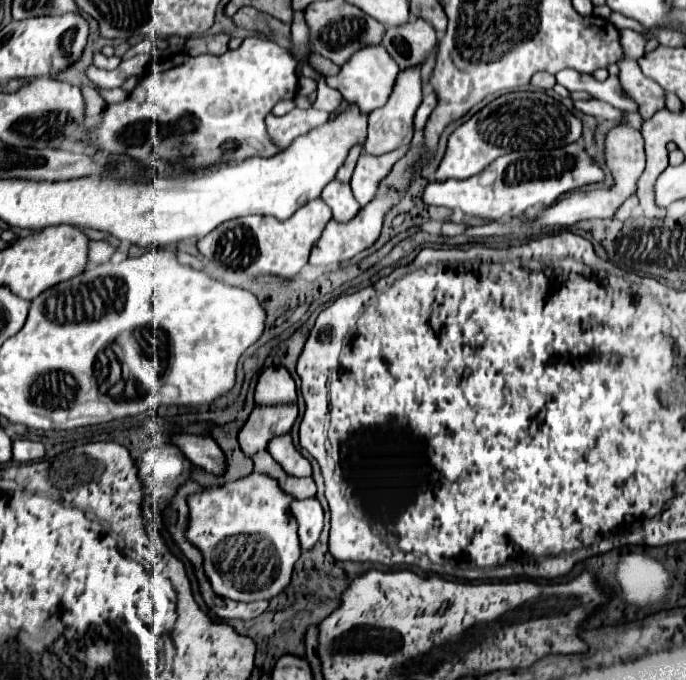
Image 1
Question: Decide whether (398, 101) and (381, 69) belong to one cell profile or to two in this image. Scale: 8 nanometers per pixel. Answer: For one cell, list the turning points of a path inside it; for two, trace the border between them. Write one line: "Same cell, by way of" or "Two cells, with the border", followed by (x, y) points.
Two cells, with the border (369, 115), (387, 103), (400, 70)

